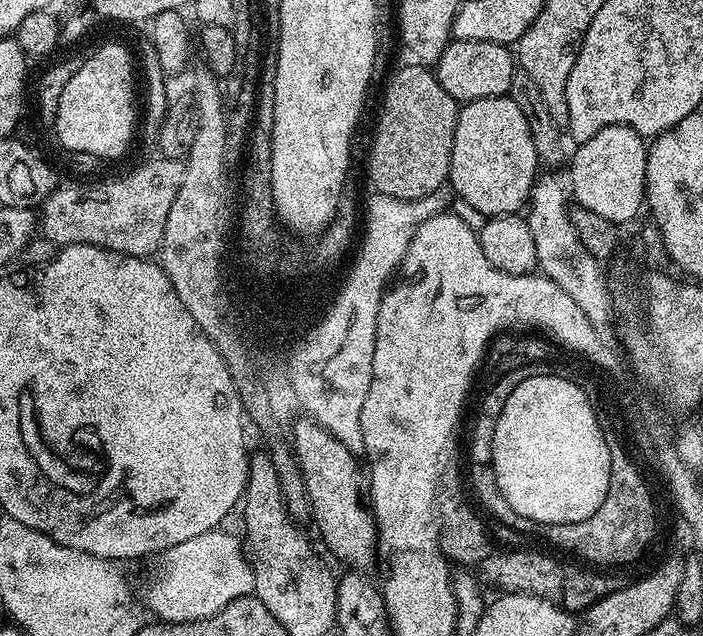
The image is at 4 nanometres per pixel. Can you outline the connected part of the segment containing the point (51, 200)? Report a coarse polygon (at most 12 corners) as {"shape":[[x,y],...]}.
{"shape":[[163,158],[119,184],[57,187],[39,231],[155,257],[183,173]]}

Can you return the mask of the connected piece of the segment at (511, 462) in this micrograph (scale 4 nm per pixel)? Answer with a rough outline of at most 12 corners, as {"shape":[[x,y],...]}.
{"shape":[[575,379],[519,383],[498,411],[502,498],[582,522],[610,486],[609,437]]}

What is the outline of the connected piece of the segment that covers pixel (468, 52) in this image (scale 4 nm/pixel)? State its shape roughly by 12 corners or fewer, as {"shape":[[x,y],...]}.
{"shape":[[452,39],[434,71],[457,102],[509,95],[509,45]]}

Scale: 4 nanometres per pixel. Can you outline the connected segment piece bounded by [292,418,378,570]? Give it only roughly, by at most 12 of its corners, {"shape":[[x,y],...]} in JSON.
{"shape":[[311,418],[292,451],[324,544],[352,570],[378,560],[357,457]]}

